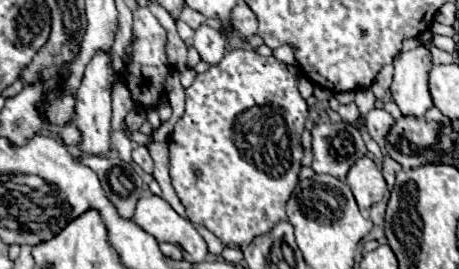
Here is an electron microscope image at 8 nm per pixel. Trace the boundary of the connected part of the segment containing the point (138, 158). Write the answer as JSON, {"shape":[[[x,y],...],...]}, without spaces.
{"shape":[[[138,146],[134,152],[132,152],[132,160],[148,174],[152,174],[154,170],[154,162],[152,162],[152,156],[148,154],[148,148],[146,146]]]}

